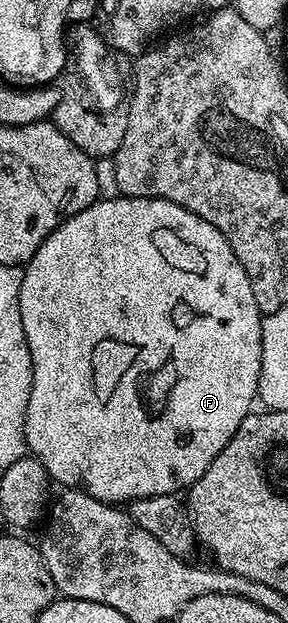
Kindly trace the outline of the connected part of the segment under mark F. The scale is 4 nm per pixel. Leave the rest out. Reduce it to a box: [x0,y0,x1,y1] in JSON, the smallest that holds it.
[17,195,263,503]

